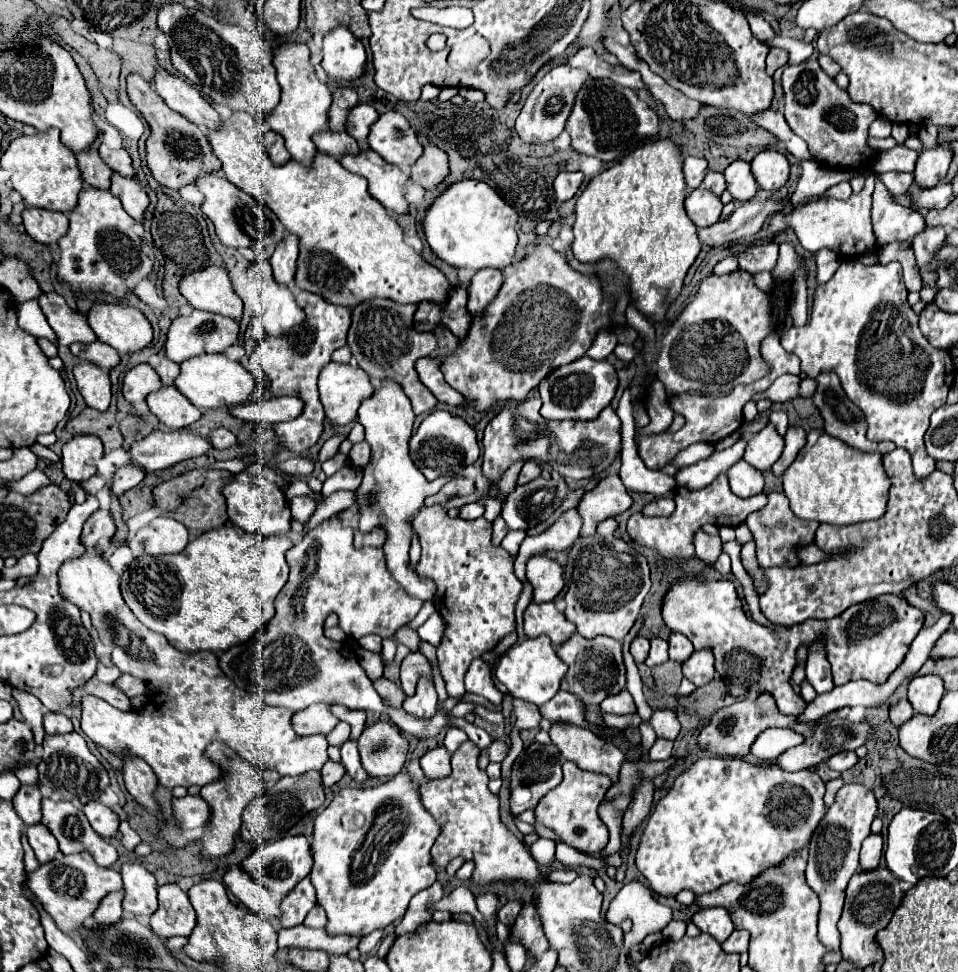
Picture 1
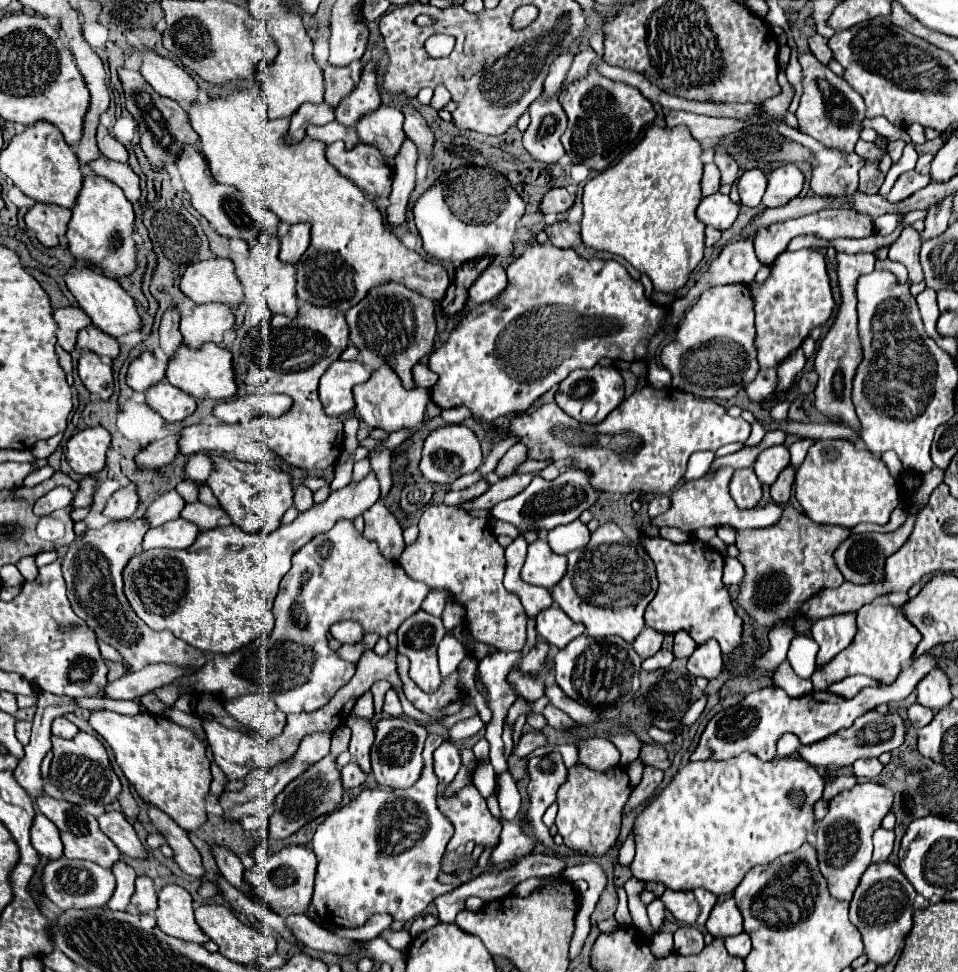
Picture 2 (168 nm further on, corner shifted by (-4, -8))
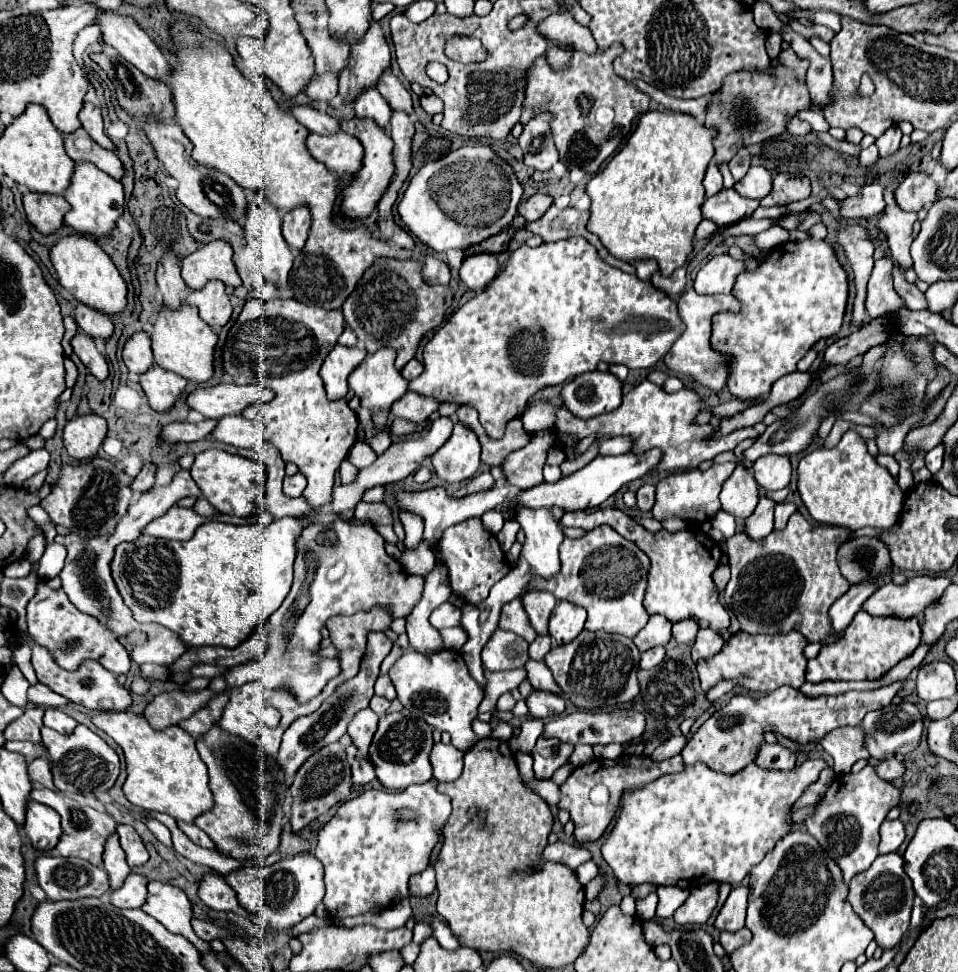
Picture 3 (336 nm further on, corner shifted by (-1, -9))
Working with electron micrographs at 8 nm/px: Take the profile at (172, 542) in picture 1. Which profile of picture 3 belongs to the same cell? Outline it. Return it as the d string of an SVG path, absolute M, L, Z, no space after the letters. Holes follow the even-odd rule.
M173 505L163 517L153 519L147 527L145 533L157 539L173 539L173 541L189 541L195 533L195 529L207 521L221 521L236 525L253 524L258 521L258 516L249 516L246 518L227 517L227 515L211 515L211 517L201 517L193 509L183 509Z

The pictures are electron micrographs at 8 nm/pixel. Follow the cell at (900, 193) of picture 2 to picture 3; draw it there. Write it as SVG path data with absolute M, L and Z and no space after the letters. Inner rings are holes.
M913 171L897 185L893 195L903 211L919 211L925 203L933 203L937 199L937 185L931 175Z

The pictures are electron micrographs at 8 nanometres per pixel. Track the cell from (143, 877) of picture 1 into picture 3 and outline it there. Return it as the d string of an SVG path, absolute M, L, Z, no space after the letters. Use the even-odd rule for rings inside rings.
M131 873L123 887L113 891L111 893L111 901L115 907L127 907L127 909L135 909L135 907L141 907L145 905L147 901L147 879L143 875L137 875L137 873Z

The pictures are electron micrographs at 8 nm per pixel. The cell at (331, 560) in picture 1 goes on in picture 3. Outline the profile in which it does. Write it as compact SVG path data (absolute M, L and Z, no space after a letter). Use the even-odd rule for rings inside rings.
M315 523L303 529L297 539L297 559L291 591L283 605L271 615L269 649L261 659L251 659L245 665L223 673L227 689L205 703L193 717L185 719L183 727L195 741L201 739L219 719L229 701L231 687L241 687L249 681L263 681L267 689L285 689L297 703L307 703L317 697L323 687L341 673L337 659L321 657L321 627L333 615L355 615L369 611L373 605L389 609L393 619L407 617L417 601L421 601L423 577L405 575L401 563L385 551L385 539L367 523Z

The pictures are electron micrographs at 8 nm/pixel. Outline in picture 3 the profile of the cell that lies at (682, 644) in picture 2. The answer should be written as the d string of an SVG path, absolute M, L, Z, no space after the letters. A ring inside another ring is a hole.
M693 619L679 621L673 625L673 637L677 643L693 643L697 637L697 631L699 631L699 625Z

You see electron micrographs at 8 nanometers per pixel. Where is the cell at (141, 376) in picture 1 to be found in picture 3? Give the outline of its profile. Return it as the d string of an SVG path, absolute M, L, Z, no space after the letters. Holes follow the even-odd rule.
M135 333L123 349L123 361L127 369L135 375L145 373L155 365L153 361L153 351L151 351L151 339L147 333Z

